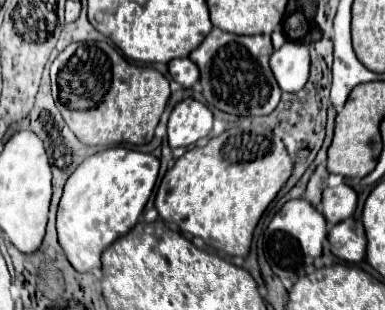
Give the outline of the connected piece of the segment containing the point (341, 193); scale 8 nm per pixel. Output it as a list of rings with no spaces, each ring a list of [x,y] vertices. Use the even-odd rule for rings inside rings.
[[[339,184],[337,188],[325,188],[321,206],[323,206],[323,216],[327,220],[327,226],[331,228],[337,222],[353,216],[357,208],[357,194],[347,184]]]

